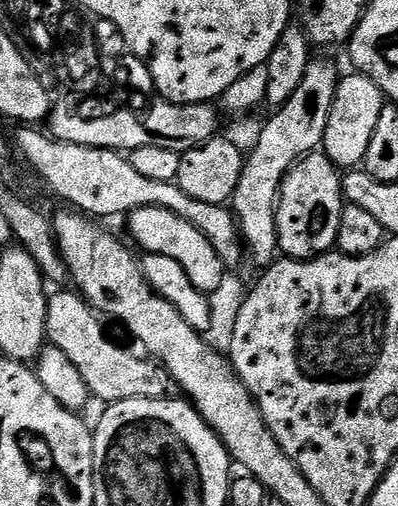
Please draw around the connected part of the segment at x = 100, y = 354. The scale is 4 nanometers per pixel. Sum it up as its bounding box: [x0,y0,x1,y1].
[45,290,174,404]

